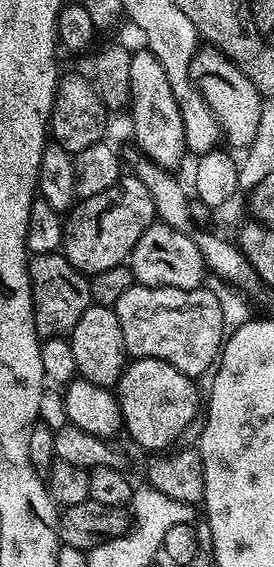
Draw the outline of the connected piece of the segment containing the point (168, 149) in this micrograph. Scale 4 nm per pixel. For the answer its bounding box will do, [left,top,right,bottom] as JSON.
[130,49,187,169]

